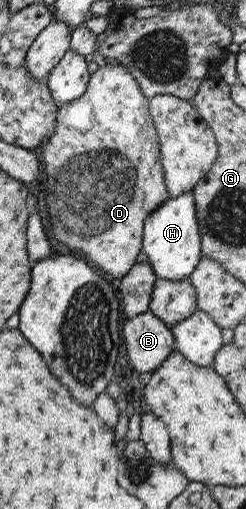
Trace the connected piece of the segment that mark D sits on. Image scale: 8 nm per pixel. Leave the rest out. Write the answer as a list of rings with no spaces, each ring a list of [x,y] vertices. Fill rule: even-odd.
[[[110,60],[106,65],[97,67],[96,71],[88,78],[83,95],[75,101],[69,101],[67,104],[58,106],[55,114],[55,130],[49,138],[43,141],[37,151],[41,169],[45,171],[45,177],[47,177],[45,179],[47,181],[47,188],[45,189],[45,213],[47,213],[45,233],[49,233],[49,241],[53,241],[53,245],[61,245],[61,249],[65,249],[65,253],[73,253],[73,257],[81,257],[81,261],[85,261],[85,265],[89,265],[91,269],[97,269],[97,274],[100,274],[101,277],[108,277],[109,282],[117,281],[129,272],[129,268],[135,263],[135,257],[141,251],[145,218],[169,198],[164,185],[159,141],[157,141],[157,133],[153,127],[153,119],[149,115],[149,98],[141,93],[137,81],[133,80],[133,77],[126,70],[121,63]]]

